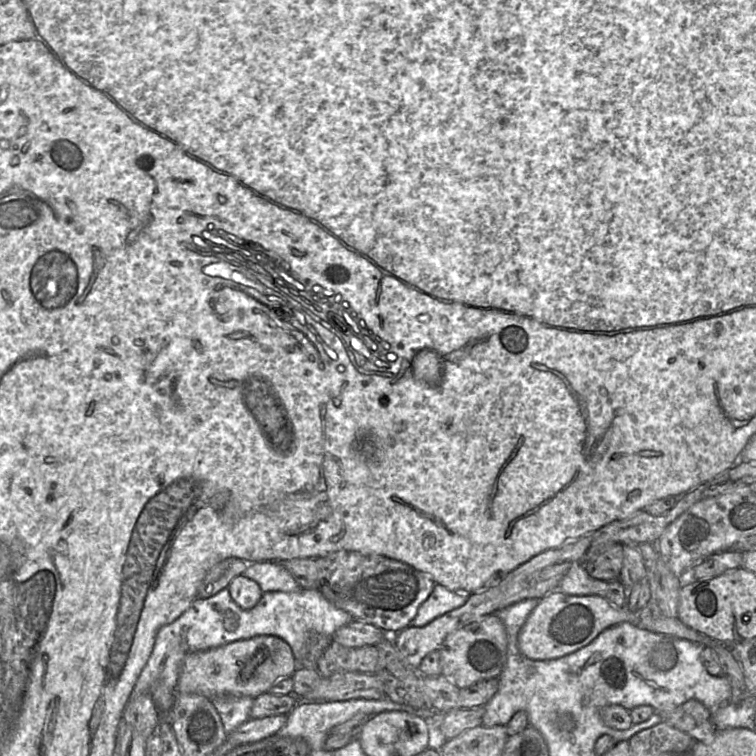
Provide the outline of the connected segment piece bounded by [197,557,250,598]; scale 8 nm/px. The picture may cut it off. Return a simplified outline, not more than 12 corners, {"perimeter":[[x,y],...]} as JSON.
{"perimeter":[[234,557],[215,564],[197,598],[209,598],[228,587],[249,564]]}

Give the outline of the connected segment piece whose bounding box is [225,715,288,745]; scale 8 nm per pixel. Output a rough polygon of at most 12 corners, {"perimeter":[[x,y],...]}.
{"perimeter":[[287,715],[250,718],[225,742],[253,743],[277,734]]}

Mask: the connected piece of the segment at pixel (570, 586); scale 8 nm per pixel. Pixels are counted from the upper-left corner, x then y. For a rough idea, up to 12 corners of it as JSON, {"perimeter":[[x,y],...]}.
{"perimeter":[[583,563],[565,574],[558,588],[572,596],[605,597],[608,583],[590,577]]}

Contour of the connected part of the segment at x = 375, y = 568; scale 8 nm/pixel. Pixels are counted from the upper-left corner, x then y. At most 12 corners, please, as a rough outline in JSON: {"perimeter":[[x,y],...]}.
{"perimeter":[[381,555],[312,558],[319,592],[387,635],[410,626],[435,587]]}

